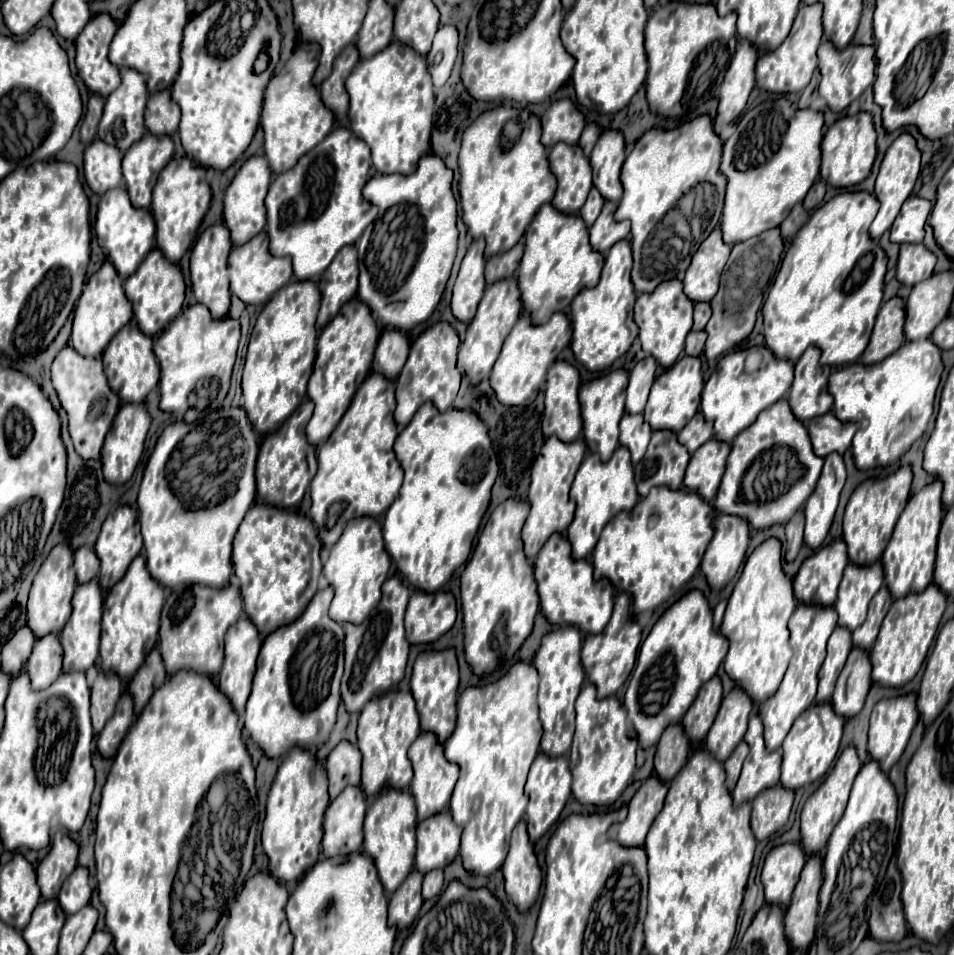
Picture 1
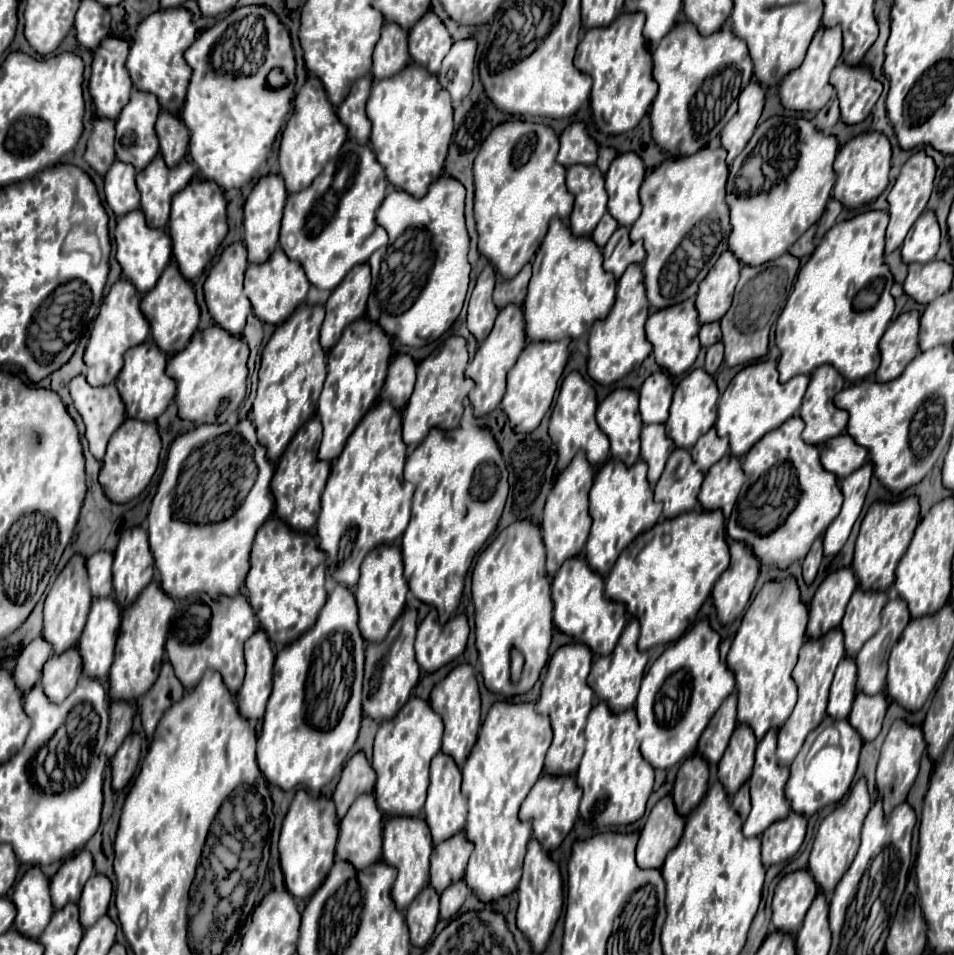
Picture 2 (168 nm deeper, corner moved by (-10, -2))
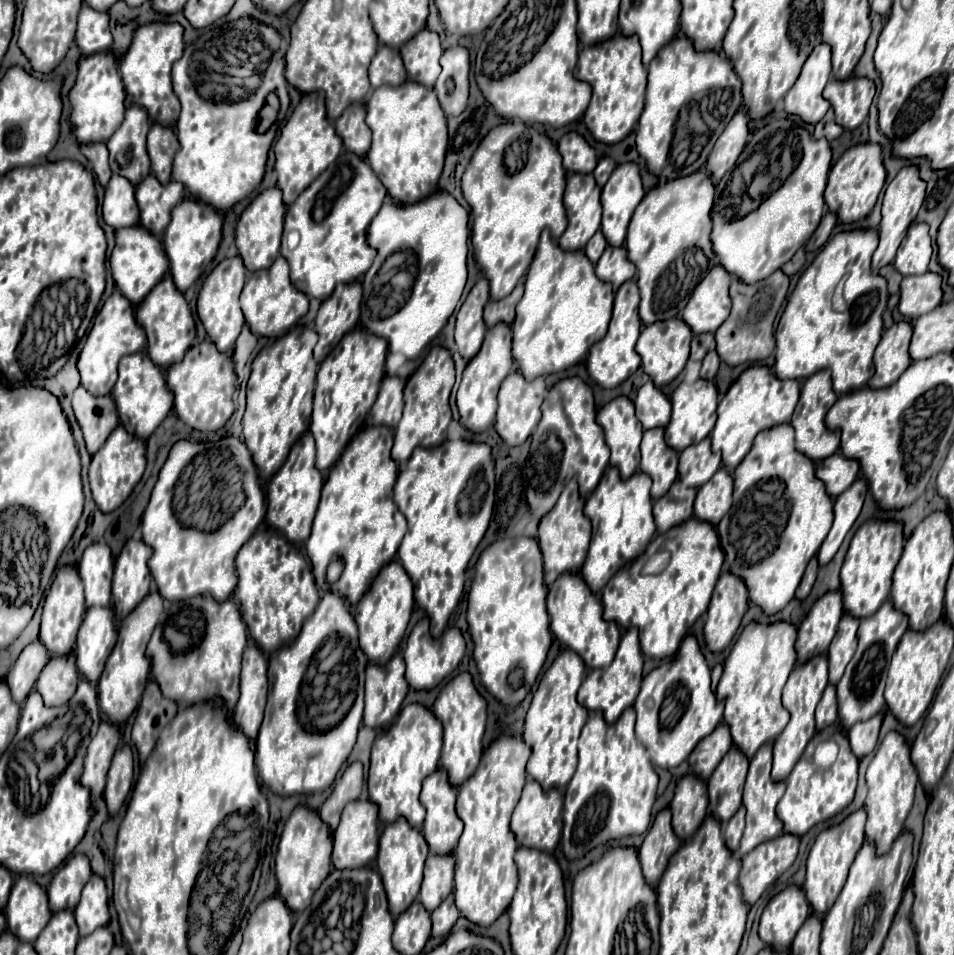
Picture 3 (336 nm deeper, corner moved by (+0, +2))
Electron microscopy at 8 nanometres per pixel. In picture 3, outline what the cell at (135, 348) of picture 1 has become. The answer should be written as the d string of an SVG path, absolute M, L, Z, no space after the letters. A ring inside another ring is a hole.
M136 352L120 360L118 382L114 386L112 398L116 400L116 408L120 412L120 424L142 442L152 436L152 432L164 422L164 418L172 410L172 392L168 392L162 368L152 364L146 352Z

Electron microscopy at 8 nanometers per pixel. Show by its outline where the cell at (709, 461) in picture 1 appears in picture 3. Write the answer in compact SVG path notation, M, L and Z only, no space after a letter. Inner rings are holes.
M720 468L700 490L694 502L694 516L702 522L718 524L732 506L732 476L726 468Z

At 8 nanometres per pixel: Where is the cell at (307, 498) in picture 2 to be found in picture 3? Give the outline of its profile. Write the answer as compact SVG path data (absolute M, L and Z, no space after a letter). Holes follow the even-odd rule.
M306 432L290 450L288 460L278 470L278 474L268 482L268 514L266 520L270 526L280 530L290 542L306 542L312 530L312 520L316 516L316 508L320 502L320 490L324 478L320 470L314 466L314 438Z

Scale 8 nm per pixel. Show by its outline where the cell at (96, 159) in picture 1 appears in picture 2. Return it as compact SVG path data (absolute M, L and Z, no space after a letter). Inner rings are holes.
M114 160L104 176L104 198L116 216L140 206L140 192L136 188L134 176L134 168L130 168L130 164L122 164L122 160Z

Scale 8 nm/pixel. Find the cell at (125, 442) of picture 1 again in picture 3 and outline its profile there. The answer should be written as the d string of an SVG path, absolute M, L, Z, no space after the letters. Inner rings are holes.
M118 426L116 432L112 432L112 436L108 436L108 440L100 448L100 452L96 452L92 456L90 488L92 488L92 496L94 496L96 506L104 514L116 510L130 496L130 492L138 484L138 480L142 478L144 468L146 468L146 456L144 454L146 454L144 442L136 440L136 436L132 436L122 426Z

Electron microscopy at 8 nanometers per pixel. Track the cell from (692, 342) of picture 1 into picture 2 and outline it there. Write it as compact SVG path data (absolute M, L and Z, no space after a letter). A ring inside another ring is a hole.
M720 342L712 344L708 350L706 350L706 364L704 364L704 370L708 374L714 374L716 368L722 364L722 358L724 358L724 346Z

